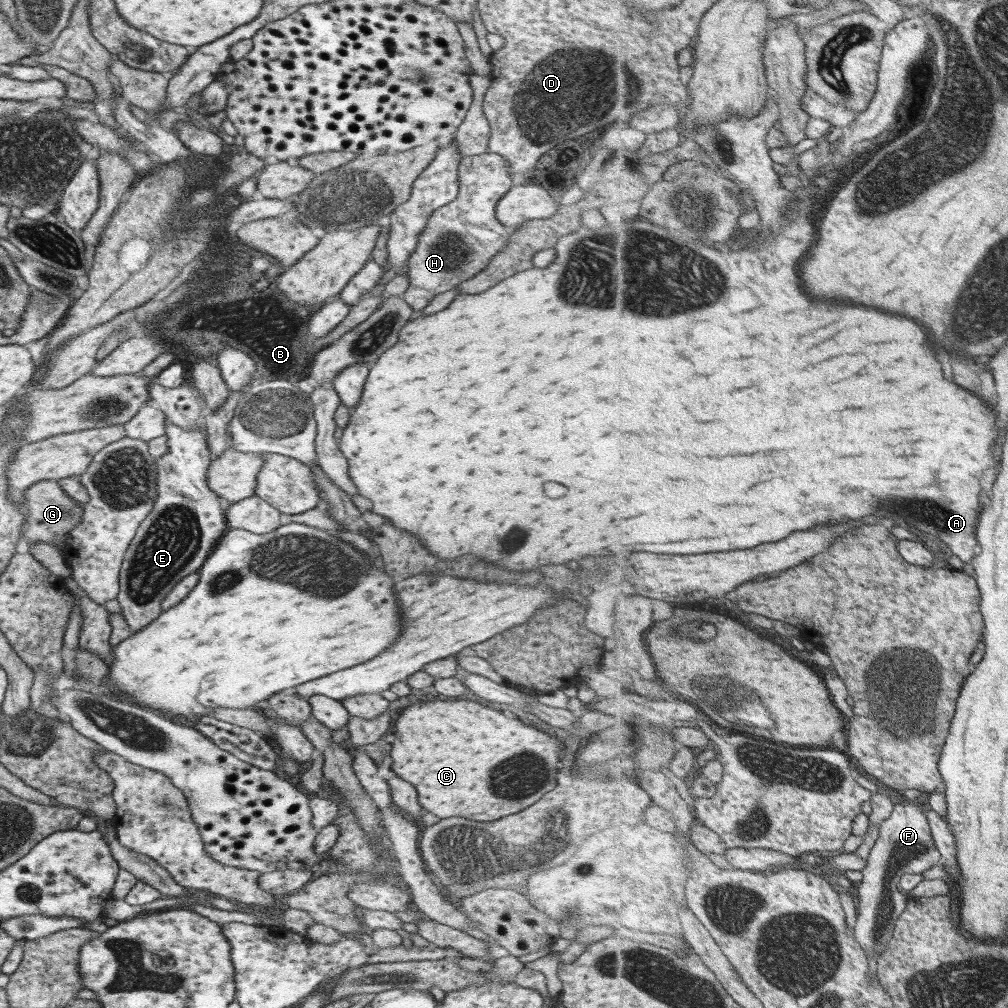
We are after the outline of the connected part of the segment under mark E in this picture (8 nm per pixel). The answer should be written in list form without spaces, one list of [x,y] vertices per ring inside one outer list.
[[[173,423],[164,424],[164,434],[166,437],[166,452],[158,457],[155,462],[155,475],[156,475],[156,495],[155,500],[151,509],[151,512],[142,520],[139,524],[139,527],[135,531],[134,537],[130,540],[126,551],[124,552],[124,559],[121,561],[121,566],[118,572],[118,593],[116,600],[118,601],[119,606],[121,607],[122,617],[125,619],[125,622],[129,625],[129,628],[132,632],[142,629],[143,626],[149,624],[154,618],[157,618],[157,615],[162,611],[160,604],[163,598],[167,596],[167,593],[181,580],[183,577],[186,577],[188,574],[197,572],[198,568],[203,564],[205,557],[211,552],[212,548],[216,545],[218,538],[227,529],[227,522],[225,520],[225,504],[222,500],[206,485],[206,472],[208,464],[210,463],[210,450],[208,449],[206,443],[206,428],[201,423],[199,427],[193,427],[192,429],[184,429],[180,426],[177,426]]]

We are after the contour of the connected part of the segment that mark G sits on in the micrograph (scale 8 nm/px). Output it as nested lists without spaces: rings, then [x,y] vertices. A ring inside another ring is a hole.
[[[40,480],[32,484],[24,492],[24,500],[27,512],[26,526],[23,531],[25,542],[29,545],[31,543],[47,543],[59,548],[59,552],[61,552],[61,548],[65,546],[68,532],[81,522],[83,504],[78,504],[69,498],[55,480]]]

